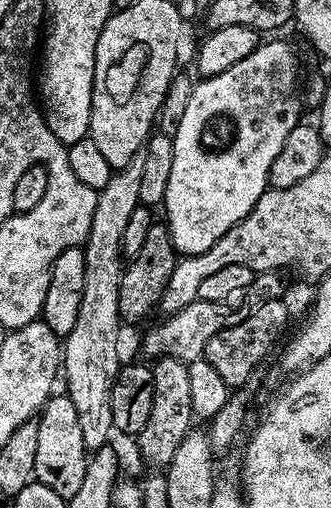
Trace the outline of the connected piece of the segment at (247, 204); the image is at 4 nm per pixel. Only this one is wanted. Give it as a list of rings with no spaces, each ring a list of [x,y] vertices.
[[[261,41],[256,50],[250,52],[250,56],[246,56],[246,60],[238,60],[238,64],[234,64],[234,68],[226,68],[226,72],[218,72],[218,76],[200,78],[193,85],[190,104],[186,104],[186,113],[182,116],[182,124],[178,124],[178,132],[172,135],[174,165],[170,168],[170,184],[166,184],[166,196],[162,203],[162,210],[168,213],[166,225],[170,236],[174,240],[174,248],[176,249],[177,255],[187,256],[206,252],[222,235],[230,232],[230,228],[234,228],[251,212],[256,201],[264,195],[265,190],[269,189],[268,169],[270,168],[270,164],[274,164],[274,156],[278,156],[278,152],[282,152],[282,144],[286,144],[286,136],[290,136],[290,132],[301,121],[300,102],[302,106],[300,58],[292,51],[292,46],[288,42]]]

